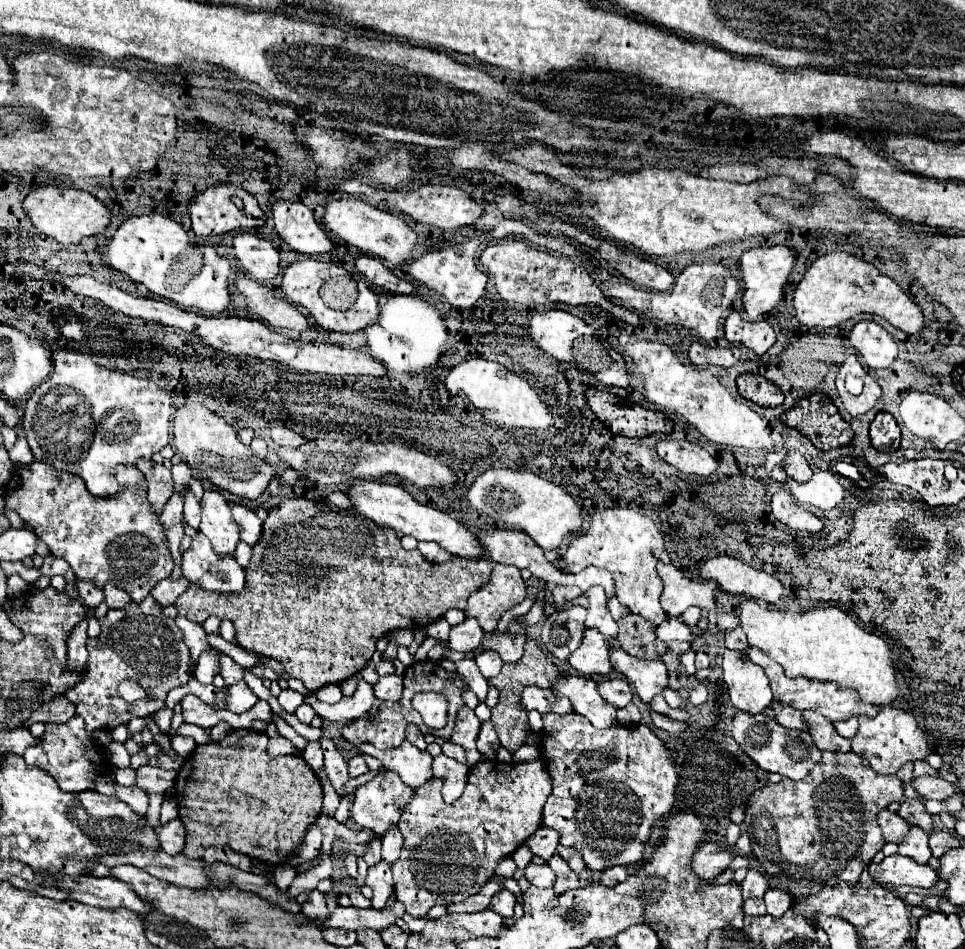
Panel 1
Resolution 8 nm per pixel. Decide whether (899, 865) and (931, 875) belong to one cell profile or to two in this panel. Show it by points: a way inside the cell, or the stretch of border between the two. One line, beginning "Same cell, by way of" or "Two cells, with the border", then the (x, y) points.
Same cell, by way of (915, 870)

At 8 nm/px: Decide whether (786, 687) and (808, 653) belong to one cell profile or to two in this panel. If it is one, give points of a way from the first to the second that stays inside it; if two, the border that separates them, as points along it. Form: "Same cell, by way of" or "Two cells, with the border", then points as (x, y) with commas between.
Two cells, with the border (750, 646), (756, 646), (764, 650), (775, 662), (783, 666), (785, 674), (788, 674), (790, 677), (836, 682), (841, 688), (851, 689)

